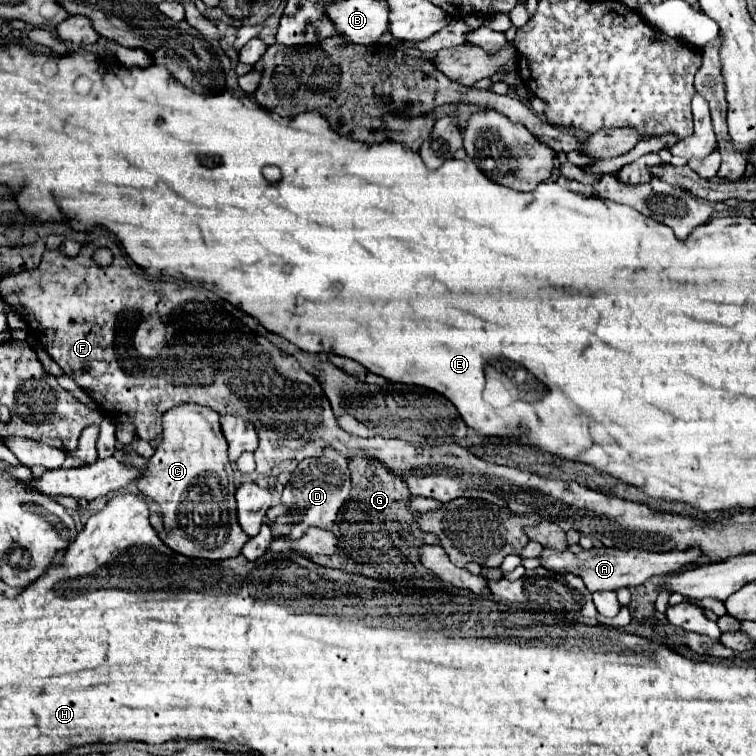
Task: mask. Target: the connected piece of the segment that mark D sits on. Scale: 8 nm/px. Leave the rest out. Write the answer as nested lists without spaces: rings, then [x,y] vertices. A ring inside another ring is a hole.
[[[325,446],[319,458],[303,458],[291,474],[289,486],[285,486],[281,502],[289,506],[289,512],[279,516],[271,524],[273,534],[291,534],[291,538],[299,538],[303,530],[309,526],[331,528],[337,510],[349,498],[349,466],[347,458],[337,452],[333,446]]]

